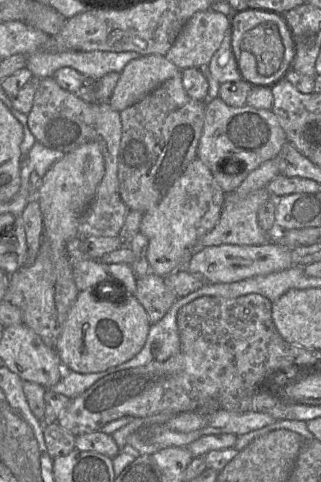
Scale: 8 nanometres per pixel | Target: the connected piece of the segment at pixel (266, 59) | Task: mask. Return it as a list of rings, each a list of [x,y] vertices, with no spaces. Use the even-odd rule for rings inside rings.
[[[266,22],[247,31],[241,41],[241,51],[255,56],[260,75],[277,72],[284,57],[284,46],[277,25]]]

